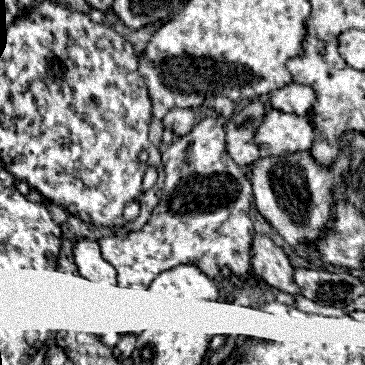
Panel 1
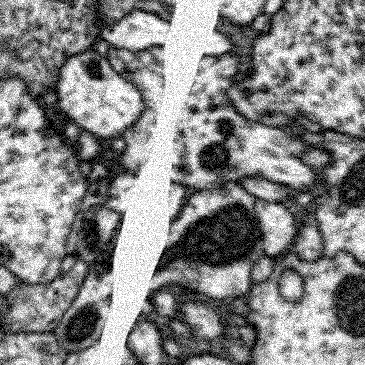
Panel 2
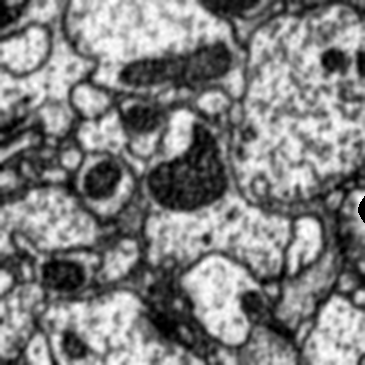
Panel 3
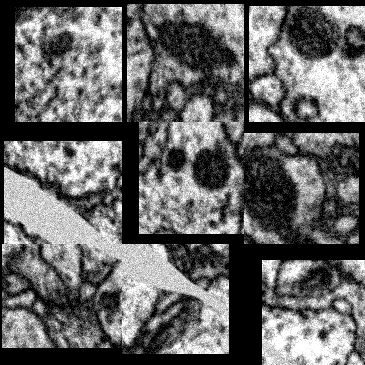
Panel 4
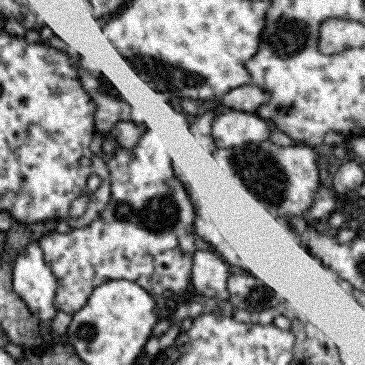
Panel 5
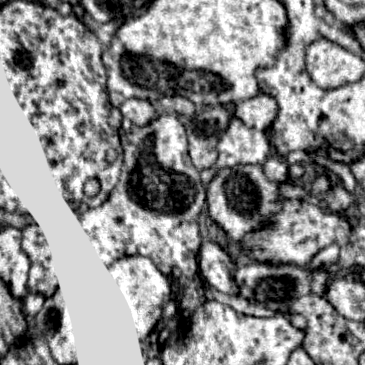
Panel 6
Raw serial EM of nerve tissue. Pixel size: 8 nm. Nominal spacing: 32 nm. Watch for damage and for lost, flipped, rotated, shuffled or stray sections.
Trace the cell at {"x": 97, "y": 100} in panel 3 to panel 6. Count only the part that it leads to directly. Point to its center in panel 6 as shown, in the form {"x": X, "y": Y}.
{"x": 259, "y": 113}

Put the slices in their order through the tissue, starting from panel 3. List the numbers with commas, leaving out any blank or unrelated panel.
3, 6, 1, 5, 4, 2

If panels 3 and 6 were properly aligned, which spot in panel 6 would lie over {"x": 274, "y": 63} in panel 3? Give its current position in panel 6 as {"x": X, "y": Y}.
{"x": 78, "y": 66}

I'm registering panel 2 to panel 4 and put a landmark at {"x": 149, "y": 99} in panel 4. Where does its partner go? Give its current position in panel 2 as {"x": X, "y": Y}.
{"x": 323, "y": 131}

